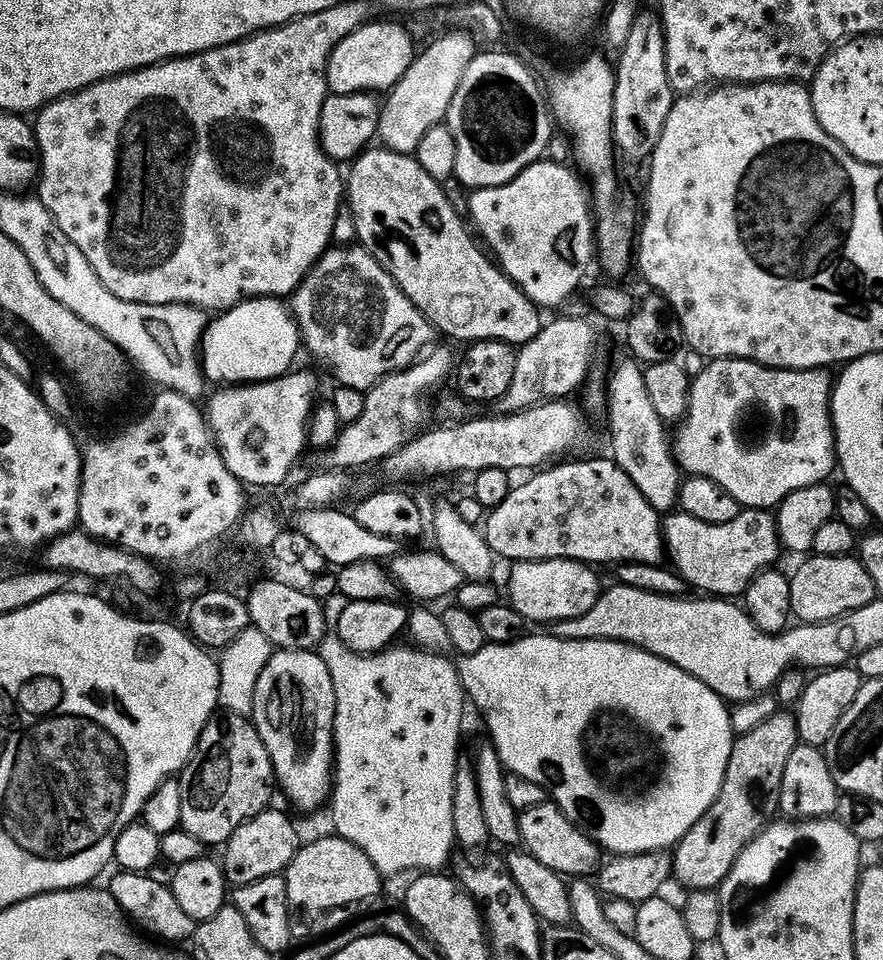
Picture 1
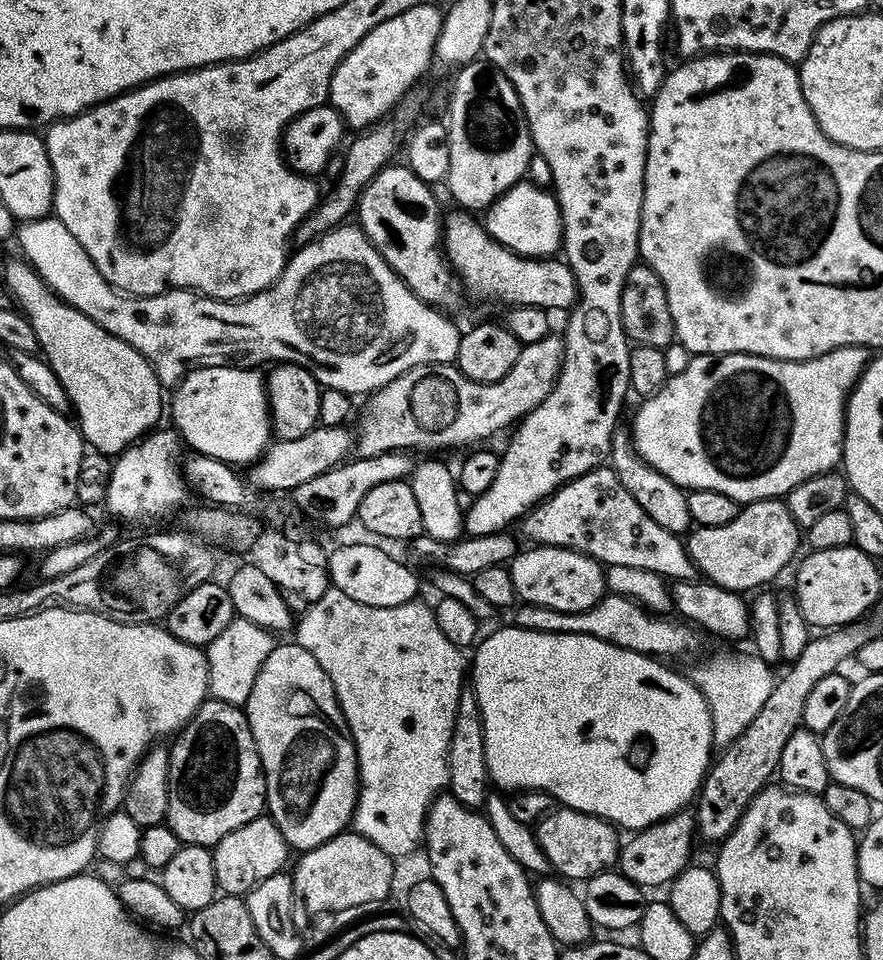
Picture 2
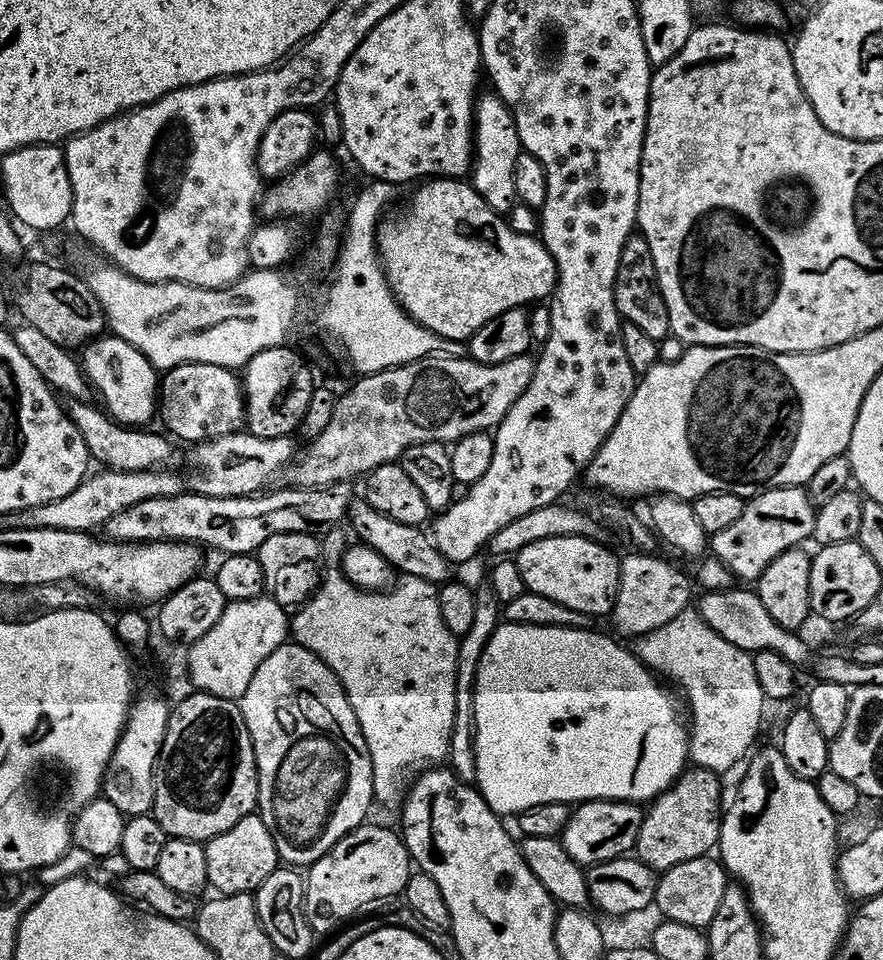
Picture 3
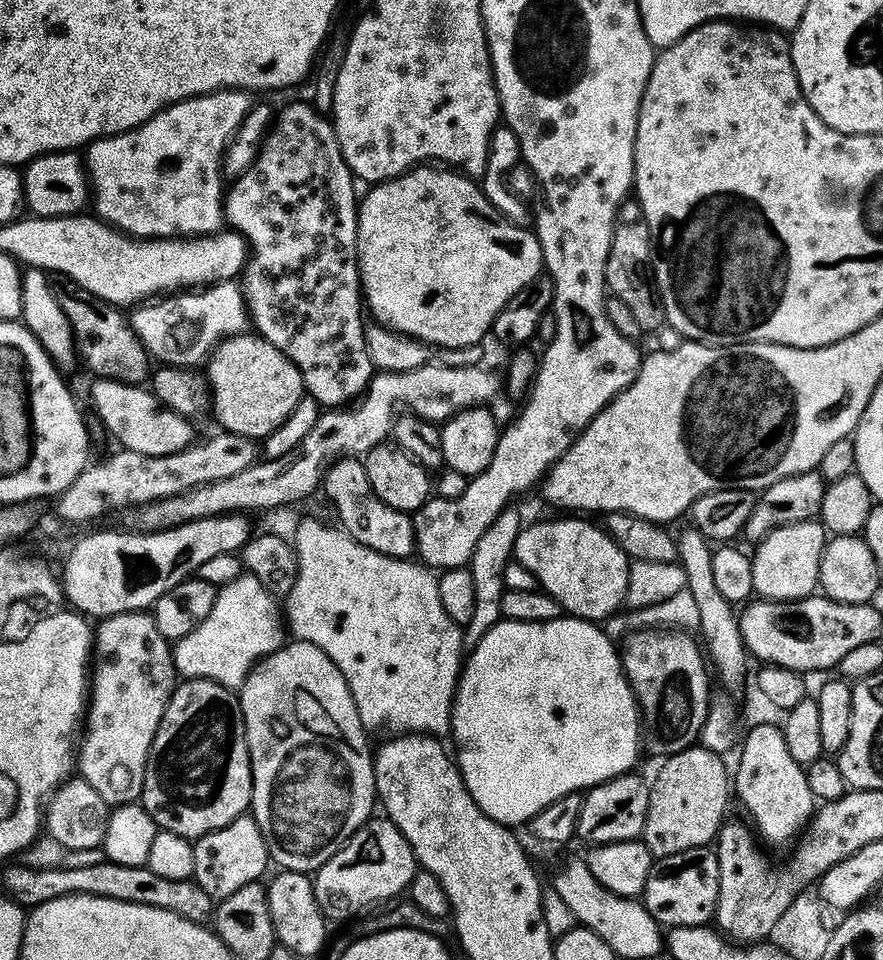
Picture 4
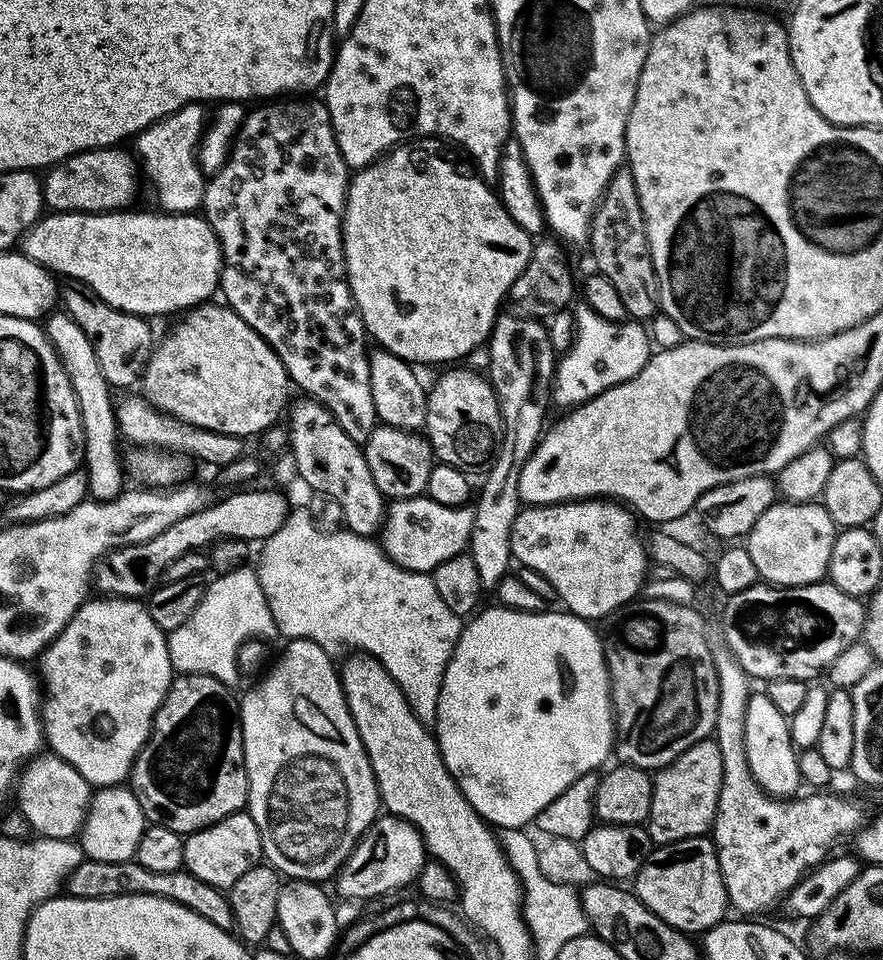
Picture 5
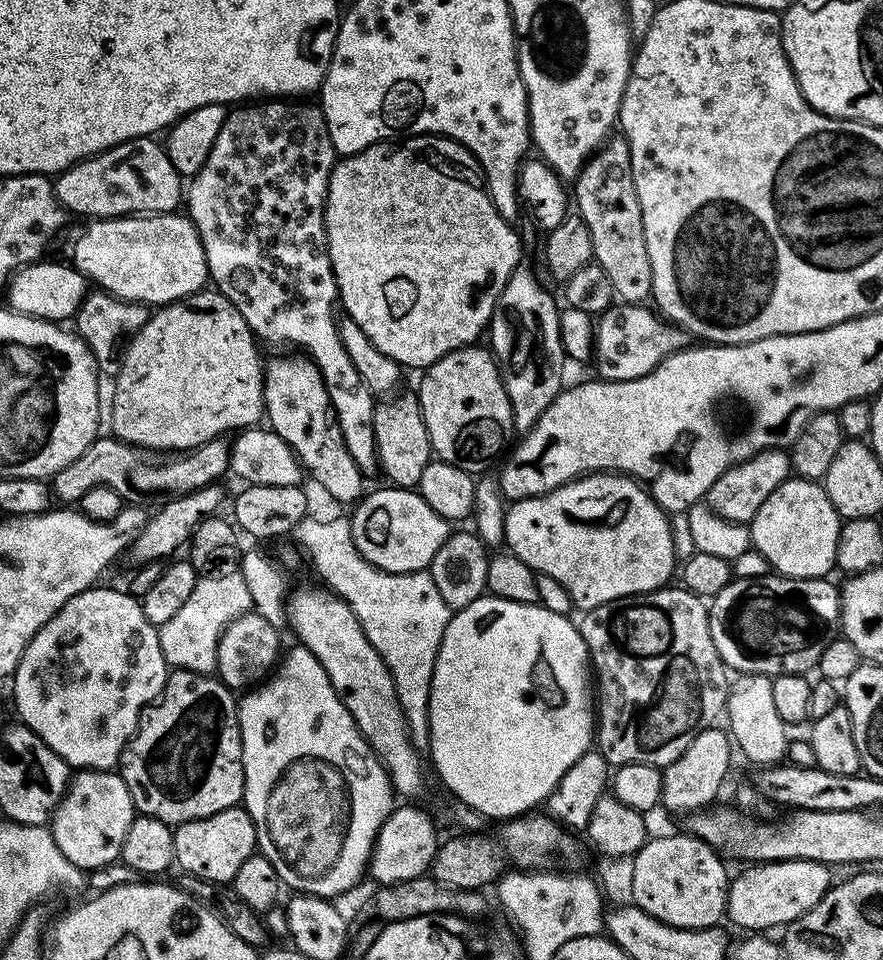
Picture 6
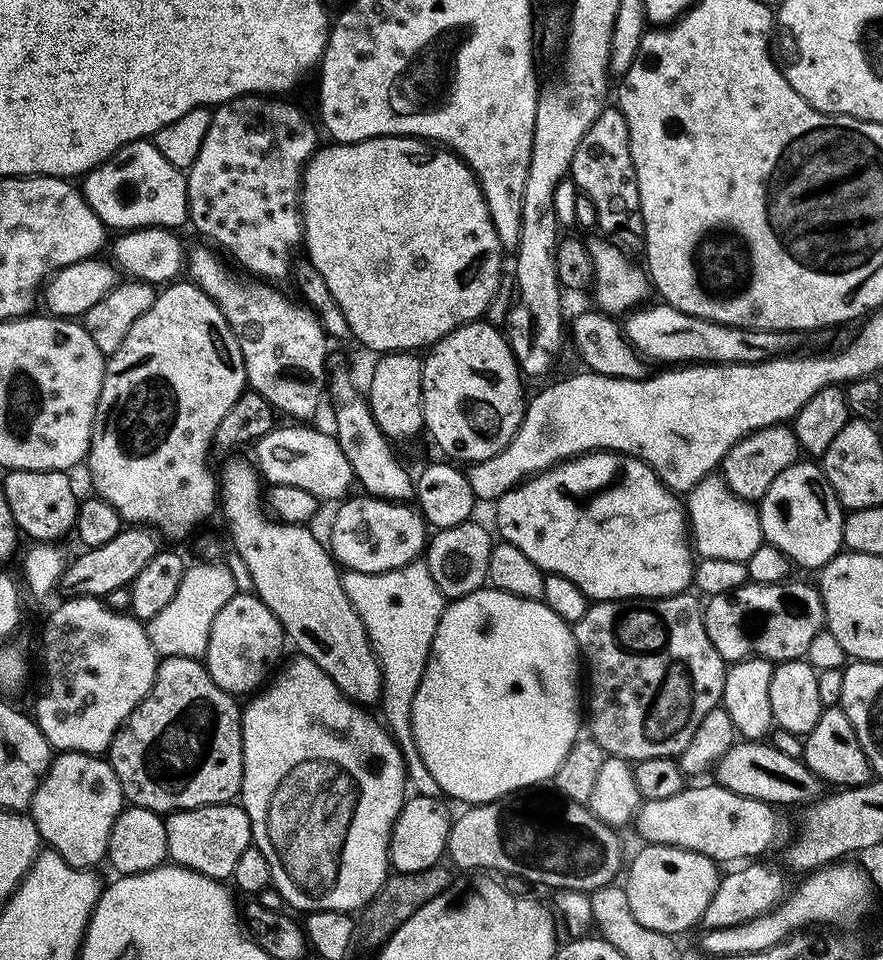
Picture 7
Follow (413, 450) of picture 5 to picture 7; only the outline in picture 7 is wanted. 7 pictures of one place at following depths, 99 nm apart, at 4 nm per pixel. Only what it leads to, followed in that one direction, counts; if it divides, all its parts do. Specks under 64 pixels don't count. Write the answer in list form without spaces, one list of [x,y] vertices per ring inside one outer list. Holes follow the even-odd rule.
[[[390,352],[379,357],[372,368],[372,377],[366,384],[368,405],[374,414],[374,422],[382,434],[393,442],[412,440],[425,431],[422,408],[422,370],[424,365],[419,355],[411,352]]]

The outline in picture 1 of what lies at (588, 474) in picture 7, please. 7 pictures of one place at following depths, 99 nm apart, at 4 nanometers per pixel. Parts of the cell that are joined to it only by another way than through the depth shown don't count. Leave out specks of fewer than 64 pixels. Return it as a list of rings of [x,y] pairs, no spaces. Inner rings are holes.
[[[517,560],[511,568],[506,600],[528,622],[551,622],[586,614],[602,591],[597,569],[583,560]]]

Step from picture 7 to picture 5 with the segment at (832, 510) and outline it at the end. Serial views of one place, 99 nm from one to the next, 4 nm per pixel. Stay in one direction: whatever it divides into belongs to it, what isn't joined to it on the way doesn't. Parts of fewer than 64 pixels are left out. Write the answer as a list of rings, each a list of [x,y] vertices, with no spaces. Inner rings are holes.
[[[780,500],[768,507],[765,514],[762,514],[762,517],[758,518],[758,521],[749,530],[746,547],[751,561],[757,567],[757,574],[761,581],[775,584],[781,588],[818,584],[827,577],[830,550],[836,541],[837,531],[836,523],[830,518],[823,503]]]

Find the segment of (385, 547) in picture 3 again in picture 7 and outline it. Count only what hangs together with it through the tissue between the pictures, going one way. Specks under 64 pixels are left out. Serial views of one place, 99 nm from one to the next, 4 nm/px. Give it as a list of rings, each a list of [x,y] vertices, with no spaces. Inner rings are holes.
[[[203,247],[196,248],[193,252],[191,249],[187,253],[186,276],[191,283],[197,284],[216,303],[218,310],[222,310],[222,314],[228,320],[230,330],[234,330],[234,338],[238,338],[238,350],[242,350],[242,362],[246,366],[248,388],[264,398],[281,417],[282,415],[293,416],[296,419],[293,421],[307,421],[304,420],[307,416],[315,414],[316,407],[320,404],[320,395],[322,397],[325,395],[326,369],[330,359],[330,351],[328,352],[330,337],[324,332],[319,318],[310,307],[303,303],[291,304],[276,289],[279,287],[252,282],[249,288],[243,288],[236,281],[235,274],[223,264],[225,261],[211,247]]]

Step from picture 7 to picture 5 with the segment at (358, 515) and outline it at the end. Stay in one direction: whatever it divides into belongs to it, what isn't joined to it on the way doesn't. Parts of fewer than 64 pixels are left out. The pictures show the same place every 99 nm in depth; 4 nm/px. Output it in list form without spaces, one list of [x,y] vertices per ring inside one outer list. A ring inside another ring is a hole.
[[[427,494],[394,500],[387,505],[382,531],[378,540],[384,553],[398,566],[411,572],[432,573],[446,558],[461,555],[469,547],[474,530],[471,507],[444,506]]]

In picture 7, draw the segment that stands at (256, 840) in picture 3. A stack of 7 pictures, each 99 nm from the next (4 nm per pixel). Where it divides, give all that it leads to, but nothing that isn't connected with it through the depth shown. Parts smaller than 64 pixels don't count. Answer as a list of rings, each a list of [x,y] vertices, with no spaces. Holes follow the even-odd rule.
[[[236,802],[198,806],[197,808],[180,808],[164,816],[164,825],[166,826],[168,860],[177,868],[189,868],[198,874],[208,876],[211,880],[227,881],[231,877],[234,865],[238,863],[242,850],[246,850],[252,844],[250,818],[243,806]]]

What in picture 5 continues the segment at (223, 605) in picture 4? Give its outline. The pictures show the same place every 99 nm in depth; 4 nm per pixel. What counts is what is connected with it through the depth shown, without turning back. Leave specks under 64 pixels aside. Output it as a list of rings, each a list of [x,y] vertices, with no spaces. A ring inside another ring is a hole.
[[[255,567],[249,568],[232,568],[229,572],[221,574],[217,580],[207,581],[202,598],[198,602],[198,610],[190,614],[178,630],[167,633],[168,653],[173,669],[177,673],[187,674],[190,676],[209,676],[218,682],[235,686],[242,679],[242,673],[236,655],[238,650],[248,640],[271,641],[271,636],[277,635],[274,614],[270,614],[270,606],[266,602],[266,594],[262,594],[262,582],[258,578]]]

